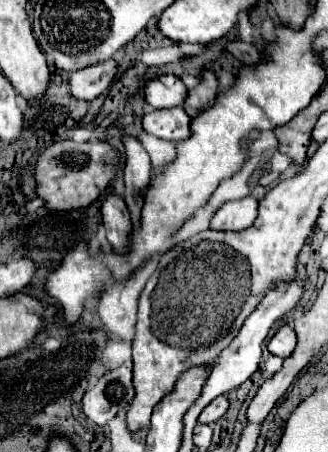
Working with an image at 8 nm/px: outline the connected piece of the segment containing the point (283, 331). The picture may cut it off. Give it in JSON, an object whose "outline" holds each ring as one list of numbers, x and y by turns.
{"outline":[[289,324,281,326,277,330,277,334,269,340,269,352,275,354,275,356,279,356,279,358,291,356,291,352,295,350,295,346,297,346,297,336,295,336,295,330]]}

